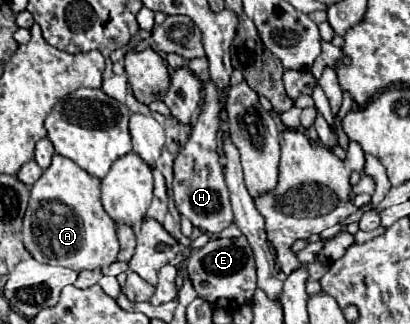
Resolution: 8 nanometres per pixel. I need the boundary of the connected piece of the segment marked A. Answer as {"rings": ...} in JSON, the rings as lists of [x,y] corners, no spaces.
{"rings":[[[55,154],[47,170],[31,188],[23,218],[23,244],[37,262],[67,266],[75,272],[109,266],[117,260],[117,224],[101,204],[101,180],[87,174],[73,160]]]}

